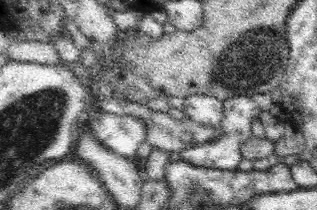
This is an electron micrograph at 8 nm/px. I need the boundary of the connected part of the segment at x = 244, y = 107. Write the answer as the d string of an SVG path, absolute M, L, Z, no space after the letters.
M230 97L223 102L224 112L222 112L220 135L197 145L190 149L183 149L180 152L181 159L195 165L196 167L210 167L220 170L238 169L243 155L241 147L253 136L251 125L252 119L259 118L263 112L262 109L254 102L253 97Z

